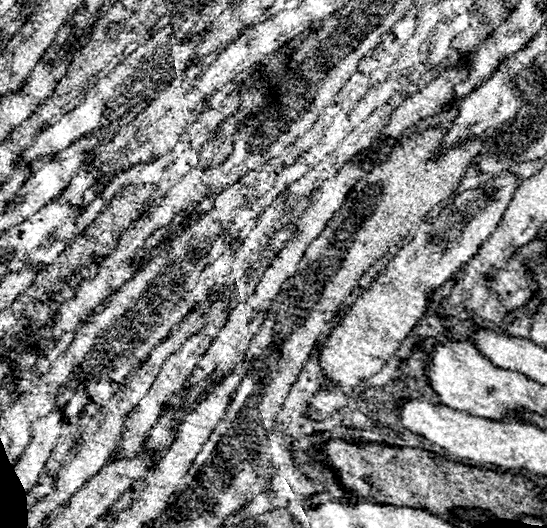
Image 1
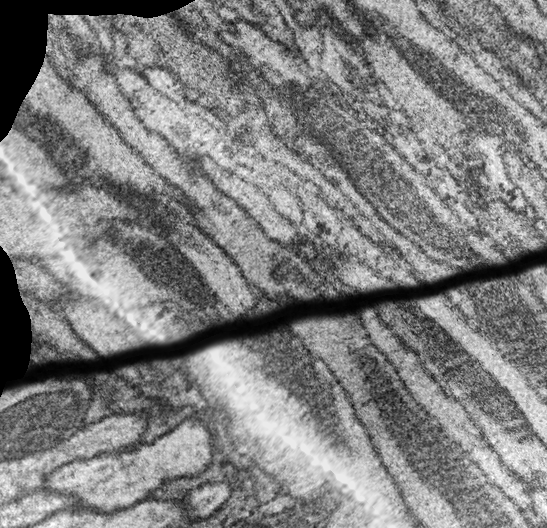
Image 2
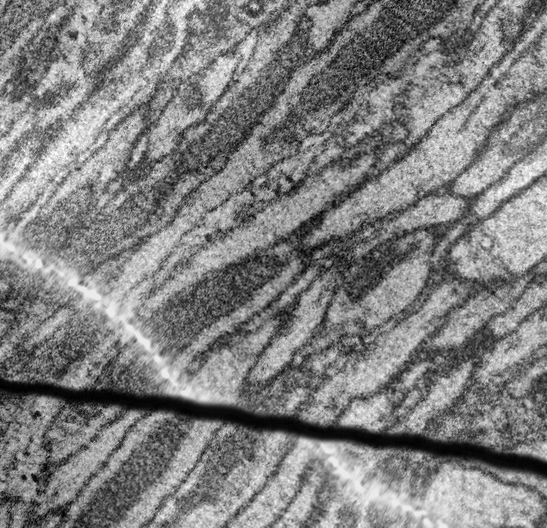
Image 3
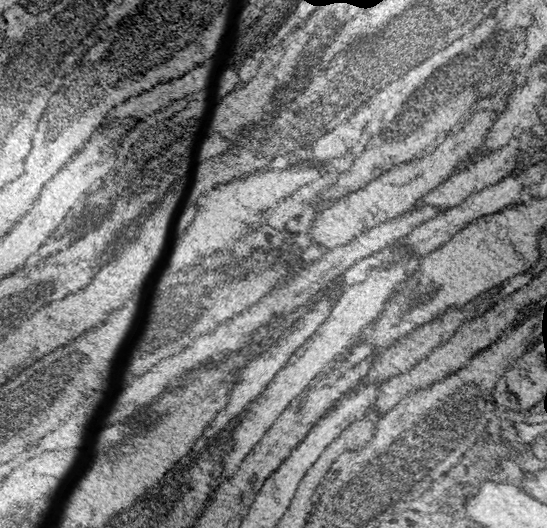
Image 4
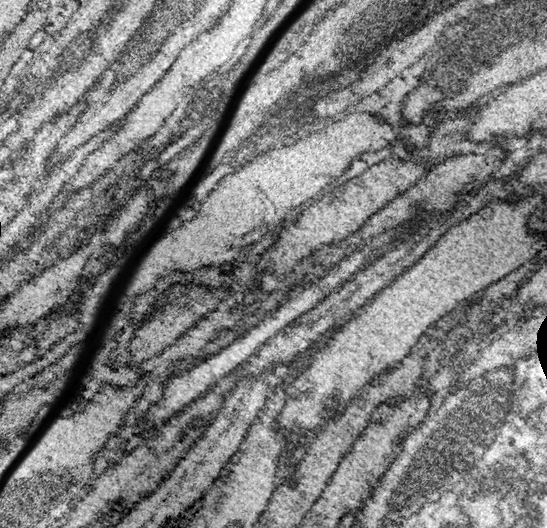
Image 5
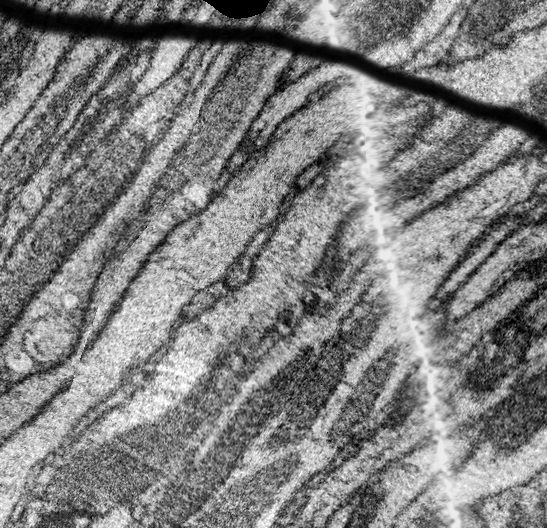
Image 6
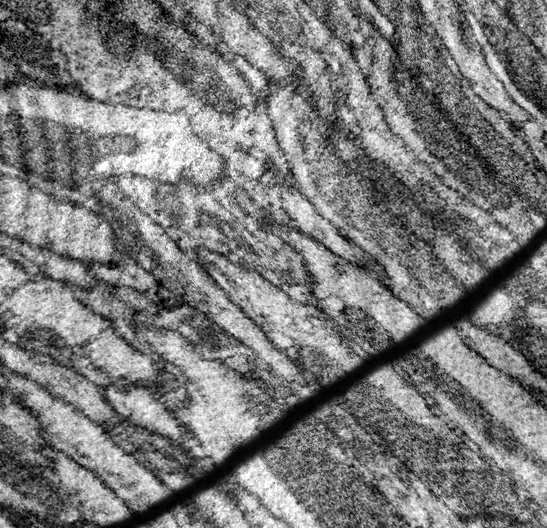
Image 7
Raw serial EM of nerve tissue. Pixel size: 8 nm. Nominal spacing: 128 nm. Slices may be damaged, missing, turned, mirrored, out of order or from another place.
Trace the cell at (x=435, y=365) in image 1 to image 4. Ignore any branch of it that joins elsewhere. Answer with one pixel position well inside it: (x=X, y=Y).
(x=514, y=516)

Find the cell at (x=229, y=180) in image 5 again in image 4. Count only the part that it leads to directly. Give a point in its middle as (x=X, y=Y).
(x=222, y=215)

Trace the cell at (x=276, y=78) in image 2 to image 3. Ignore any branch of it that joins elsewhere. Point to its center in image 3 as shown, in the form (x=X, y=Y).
(x=326, y=20)

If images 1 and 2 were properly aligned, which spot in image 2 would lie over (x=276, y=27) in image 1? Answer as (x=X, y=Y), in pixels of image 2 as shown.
(x=378, y=125)

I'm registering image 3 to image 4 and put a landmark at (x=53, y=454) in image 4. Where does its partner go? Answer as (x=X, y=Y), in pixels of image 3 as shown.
(x=7, y=470)

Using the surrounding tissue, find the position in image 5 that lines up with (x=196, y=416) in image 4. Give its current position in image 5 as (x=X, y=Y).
(x=224, y=394)

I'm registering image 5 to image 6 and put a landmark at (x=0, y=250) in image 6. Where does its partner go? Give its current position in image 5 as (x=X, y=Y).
(x=8, y=243)

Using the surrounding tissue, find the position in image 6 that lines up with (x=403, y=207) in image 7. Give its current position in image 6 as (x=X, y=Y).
(x=147, y=169)

